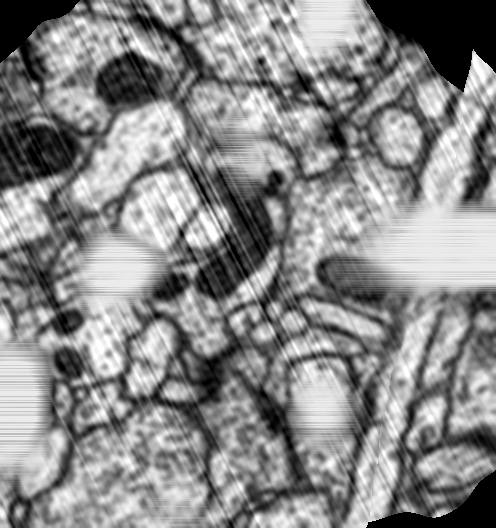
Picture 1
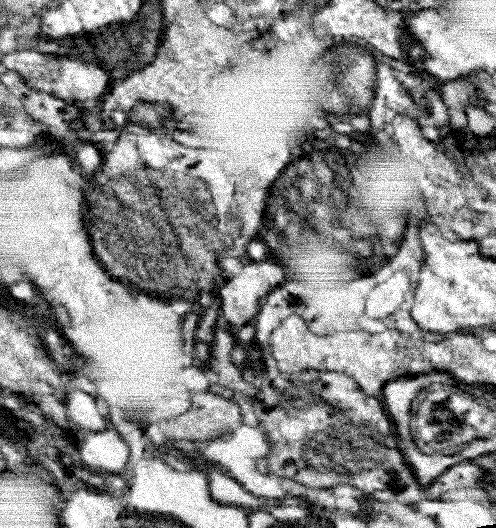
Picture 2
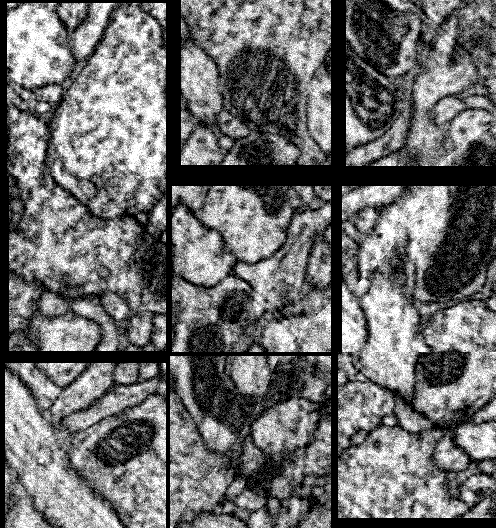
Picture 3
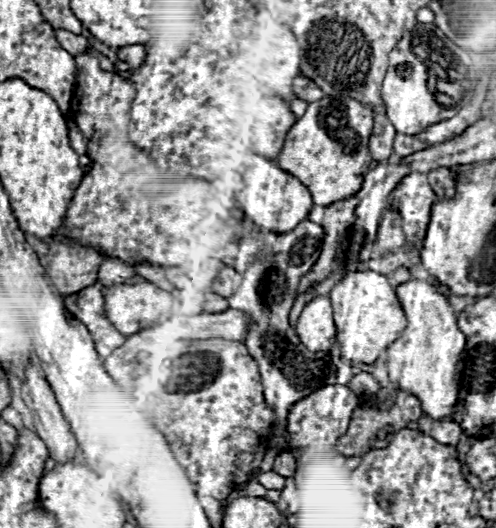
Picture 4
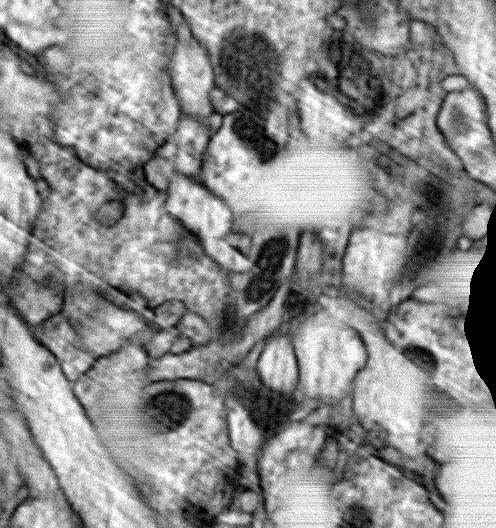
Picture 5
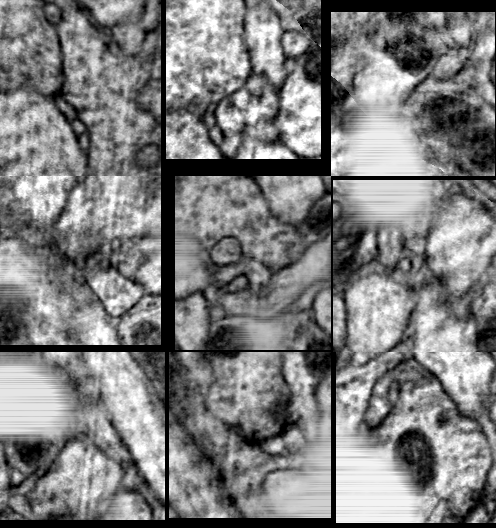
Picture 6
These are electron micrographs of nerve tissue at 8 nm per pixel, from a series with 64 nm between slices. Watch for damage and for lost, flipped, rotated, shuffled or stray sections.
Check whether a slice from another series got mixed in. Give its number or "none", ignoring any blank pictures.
2

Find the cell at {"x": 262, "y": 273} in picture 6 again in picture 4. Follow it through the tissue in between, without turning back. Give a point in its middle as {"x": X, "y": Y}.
{"x": 227, "y": 284}

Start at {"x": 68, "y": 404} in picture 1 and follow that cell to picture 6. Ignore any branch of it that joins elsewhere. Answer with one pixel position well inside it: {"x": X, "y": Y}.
{"x": 295, "y": 44}

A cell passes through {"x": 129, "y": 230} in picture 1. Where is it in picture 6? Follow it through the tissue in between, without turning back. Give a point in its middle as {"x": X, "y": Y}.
{"x": 380, "y": 308}

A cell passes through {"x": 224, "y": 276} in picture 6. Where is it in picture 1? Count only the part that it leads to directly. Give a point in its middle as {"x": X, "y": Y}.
{"x": 293, "y": 320}

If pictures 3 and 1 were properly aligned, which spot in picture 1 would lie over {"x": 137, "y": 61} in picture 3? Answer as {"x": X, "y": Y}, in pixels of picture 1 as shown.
{"x": 60, "y": 516}

